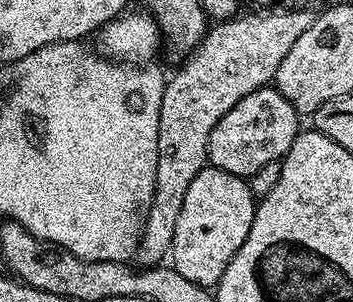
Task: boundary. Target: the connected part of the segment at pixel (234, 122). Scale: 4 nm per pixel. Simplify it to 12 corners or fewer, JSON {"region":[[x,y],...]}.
{"region":[[273,85],[212,128],[209,165],[249,180],[300,133]]}

